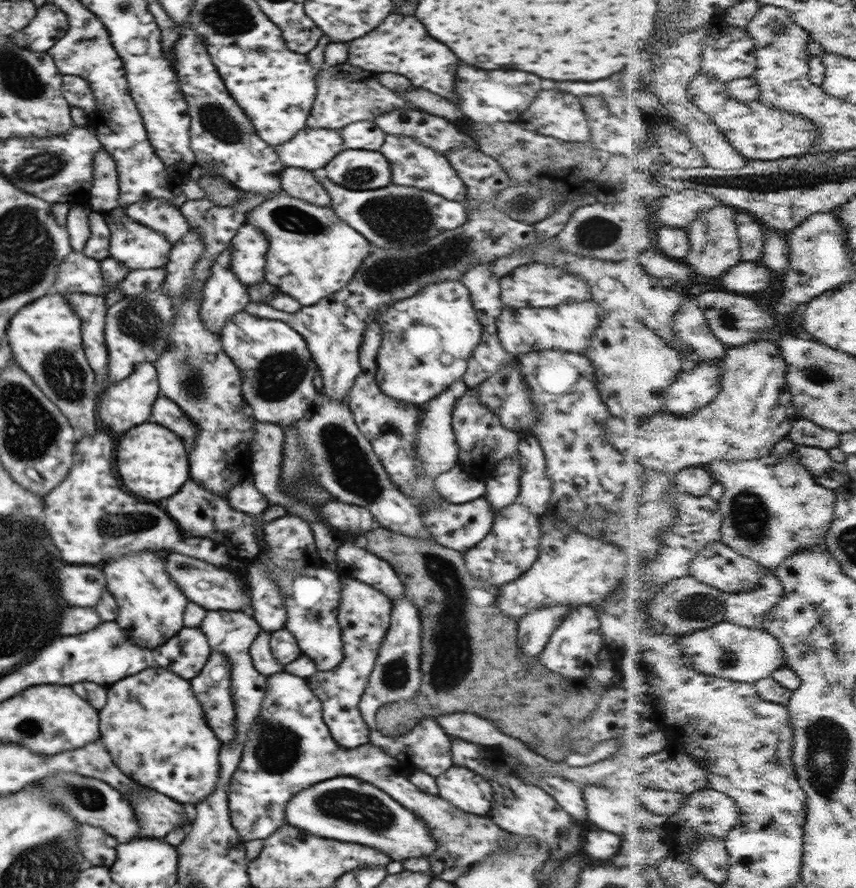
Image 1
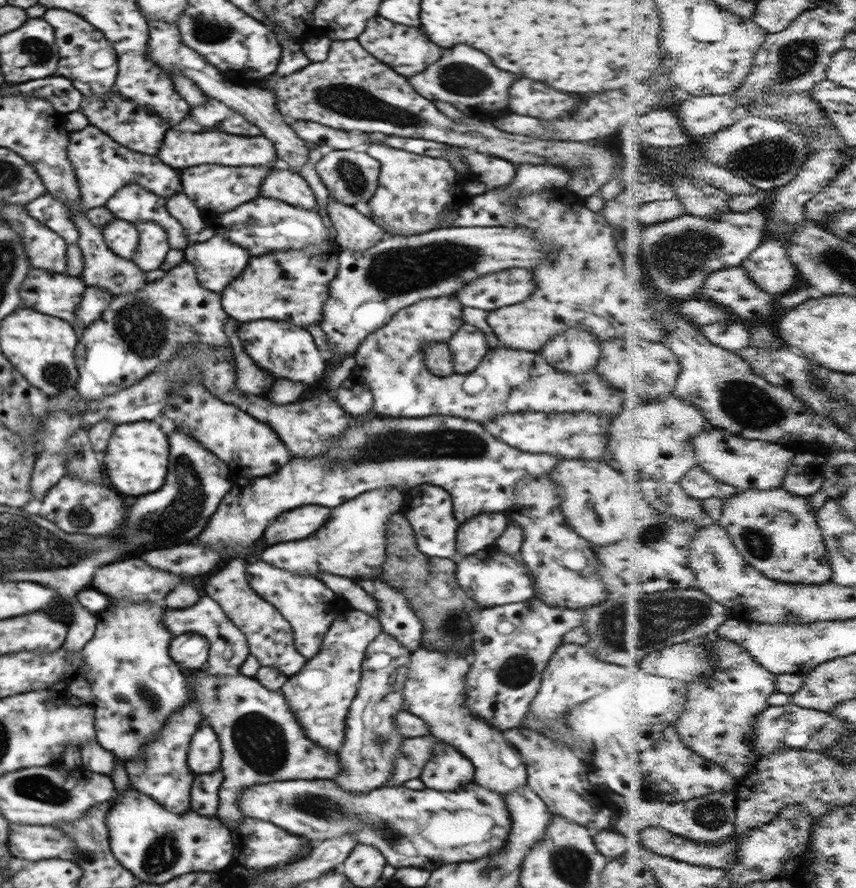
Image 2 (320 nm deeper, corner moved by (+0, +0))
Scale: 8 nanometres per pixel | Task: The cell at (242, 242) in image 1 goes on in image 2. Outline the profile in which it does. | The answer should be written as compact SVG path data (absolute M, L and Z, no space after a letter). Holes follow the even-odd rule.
M215 234L207 241L188 245L183 252L185 260L194 266L198 284L208 291L216 291L221 293L229 282L232 282L238 275L242 274L242 270L246 268L246 264L250 260L251 254L237 244L232 244L229 239Z

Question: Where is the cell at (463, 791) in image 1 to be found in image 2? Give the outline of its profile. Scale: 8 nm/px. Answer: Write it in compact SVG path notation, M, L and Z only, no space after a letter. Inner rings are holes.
M436 743L419 779L428 788L452 792L472 783L474 775L475 766L469 758L456 751L452 745Z

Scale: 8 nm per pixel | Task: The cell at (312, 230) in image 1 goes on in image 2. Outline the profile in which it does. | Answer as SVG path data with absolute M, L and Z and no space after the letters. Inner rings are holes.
M260 194L254 200L219 215L213 229L215 234L229 239L232 244L241 246L252 257L276 251L301 249L309 244L319 245L332 242L328 238L328 229L322 223L318 208L306 210Z

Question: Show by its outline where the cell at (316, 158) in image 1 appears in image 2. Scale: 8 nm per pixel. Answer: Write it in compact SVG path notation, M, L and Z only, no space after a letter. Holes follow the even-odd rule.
M192 113L186 114L184 120L166 132L162 144L158 149L158 158L175 169L185 169L189 166L201 164L219 164L229 167L242 165L265 165L275 161L277 152L273 142L263 135L258 137L232 136L226 132L216 130L200 130L200 126Z

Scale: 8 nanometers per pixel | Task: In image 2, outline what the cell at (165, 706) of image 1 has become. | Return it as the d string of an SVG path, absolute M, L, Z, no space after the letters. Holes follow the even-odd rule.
M210 725L198 727L191 737L187 753L192 774L210 774L221 768L222 750L217 734Z

